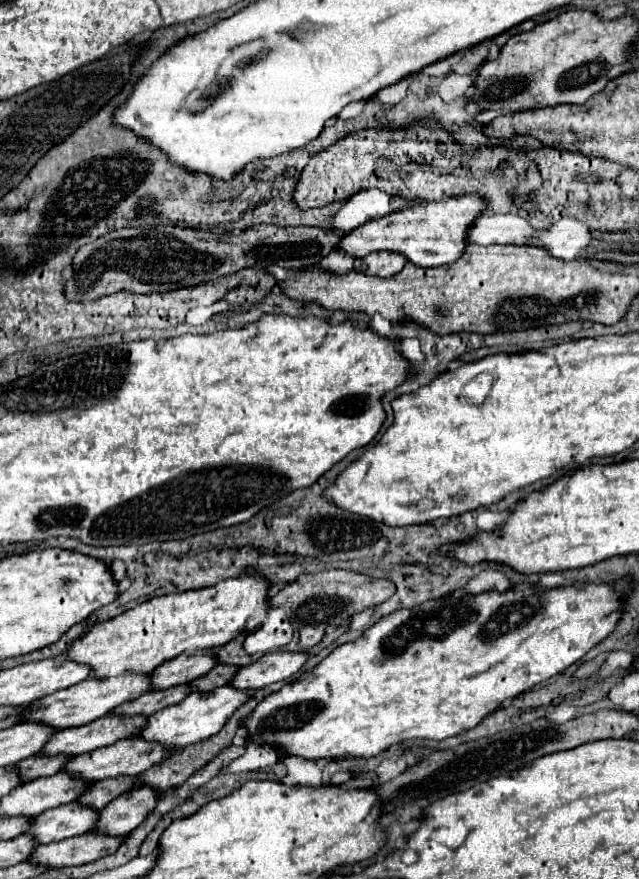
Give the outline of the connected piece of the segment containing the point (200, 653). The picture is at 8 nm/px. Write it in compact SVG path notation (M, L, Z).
M195 650L179 654L169 662L163 662L153 670L153 690L167 690L179 684L189 684L191 680L207 674L213 668L215 654L213 650Z

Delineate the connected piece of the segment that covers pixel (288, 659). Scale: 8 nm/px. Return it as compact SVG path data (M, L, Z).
M271 652L263 654L257 662L249 666L241 666L229 682L229 686L237 690L257 690L267 684L291 678L301 670L301 666L307 662L305 652Z

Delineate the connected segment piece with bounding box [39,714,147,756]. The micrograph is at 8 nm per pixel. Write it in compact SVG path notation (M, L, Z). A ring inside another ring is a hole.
M107 714L89 724L59 730L57 734L53 734L53 738L49 738L49 744L43 746L39 756L45 756L45 754L77 756L103 746L111 746L117 740L137 734L145 726L145 722L147 722L145 716L129 718L129 716Z

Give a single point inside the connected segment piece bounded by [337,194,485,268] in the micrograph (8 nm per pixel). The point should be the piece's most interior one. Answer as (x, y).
(433, 235)

